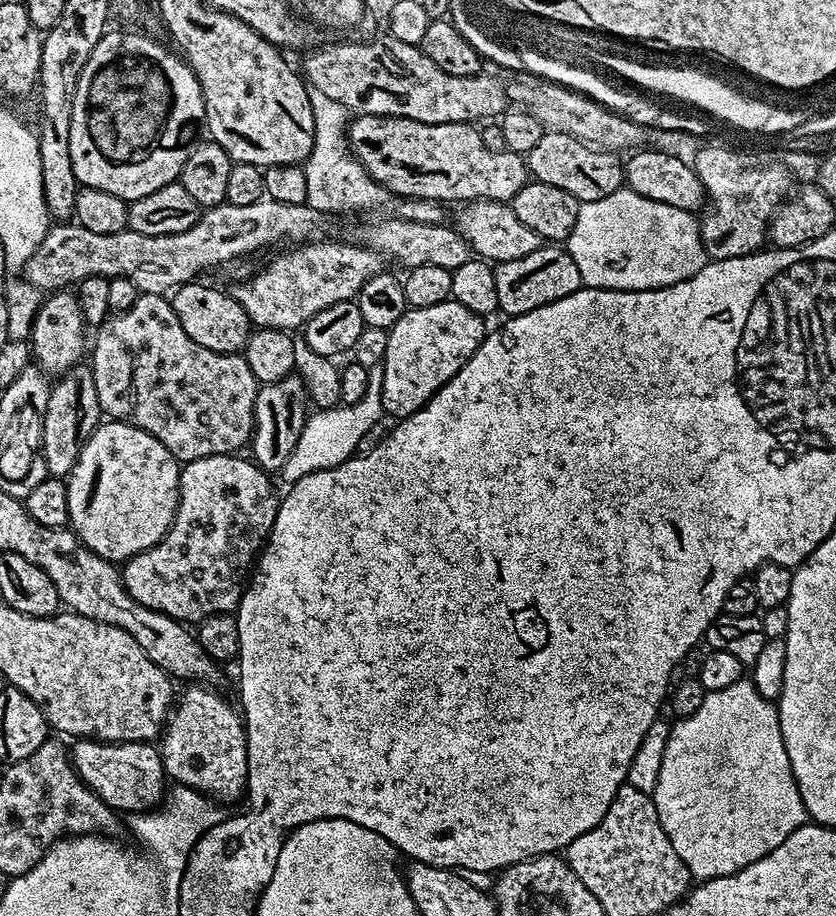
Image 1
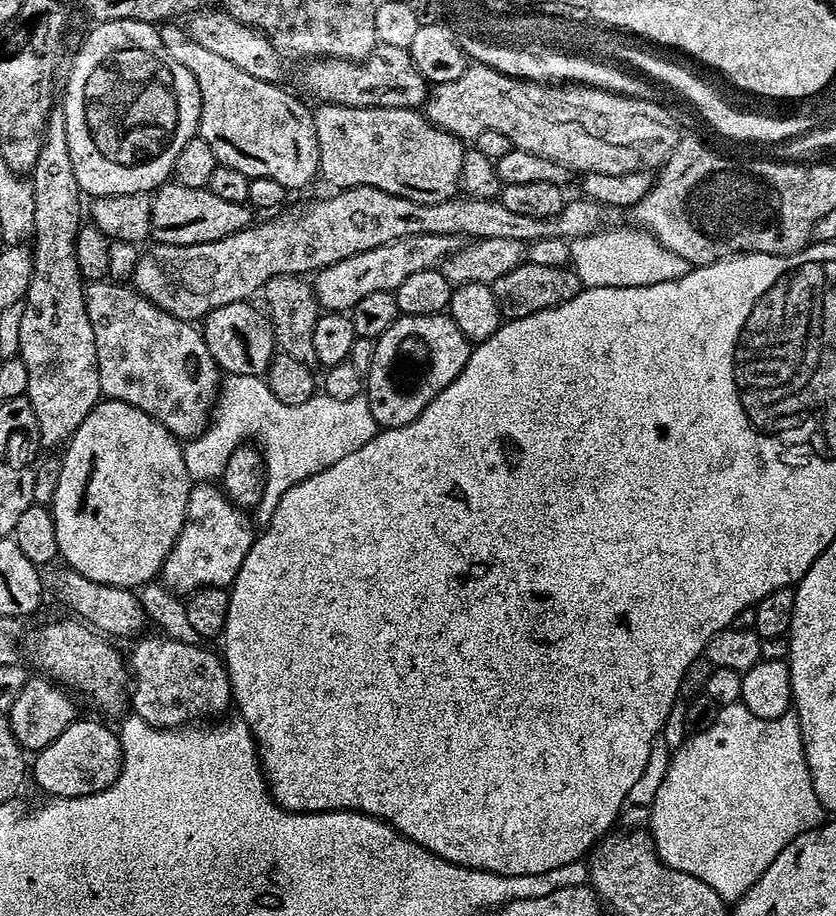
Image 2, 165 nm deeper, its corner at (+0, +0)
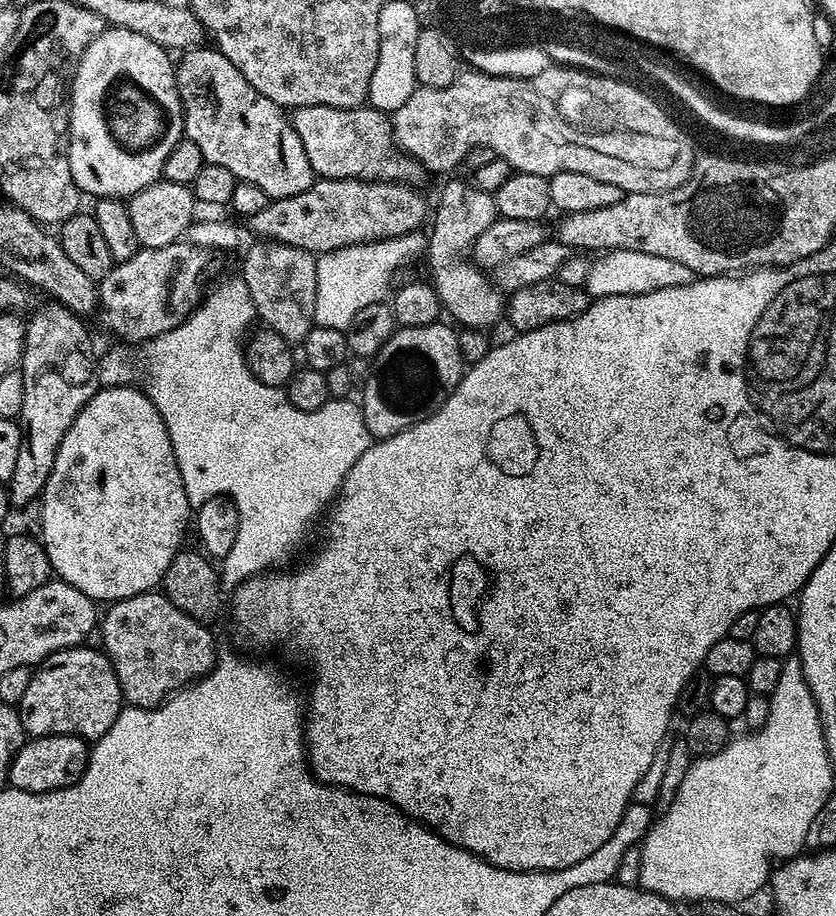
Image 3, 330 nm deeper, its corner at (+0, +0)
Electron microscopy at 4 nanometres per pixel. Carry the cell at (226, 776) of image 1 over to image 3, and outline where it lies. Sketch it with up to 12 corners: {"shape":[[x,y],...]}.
{"shape":[[163,591],[117,600],[98,636],[125,701],[207,676],[209,625]]}

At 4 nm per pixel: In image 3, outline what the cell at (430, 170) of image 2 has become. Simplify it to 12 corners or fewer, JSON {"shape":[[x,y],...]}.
{"shape":[[306,106],[292,129],[326,180],[420,186],[376,108]]}

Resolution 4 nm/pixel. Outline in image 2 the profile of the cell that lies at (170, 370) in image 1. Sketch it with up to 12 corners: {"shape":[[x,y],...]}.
{"shape":[[89,283],[101,397],[181,442],[222,372],[195,323]]}

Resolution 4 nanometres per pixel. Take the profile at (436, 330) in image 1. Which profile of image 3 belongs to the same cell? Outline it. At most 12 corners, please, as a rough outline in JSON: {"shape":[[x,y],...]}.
{"shape":[[444,322],[397,330],[362,387],[369,434],[437,412],[460,381]]}

